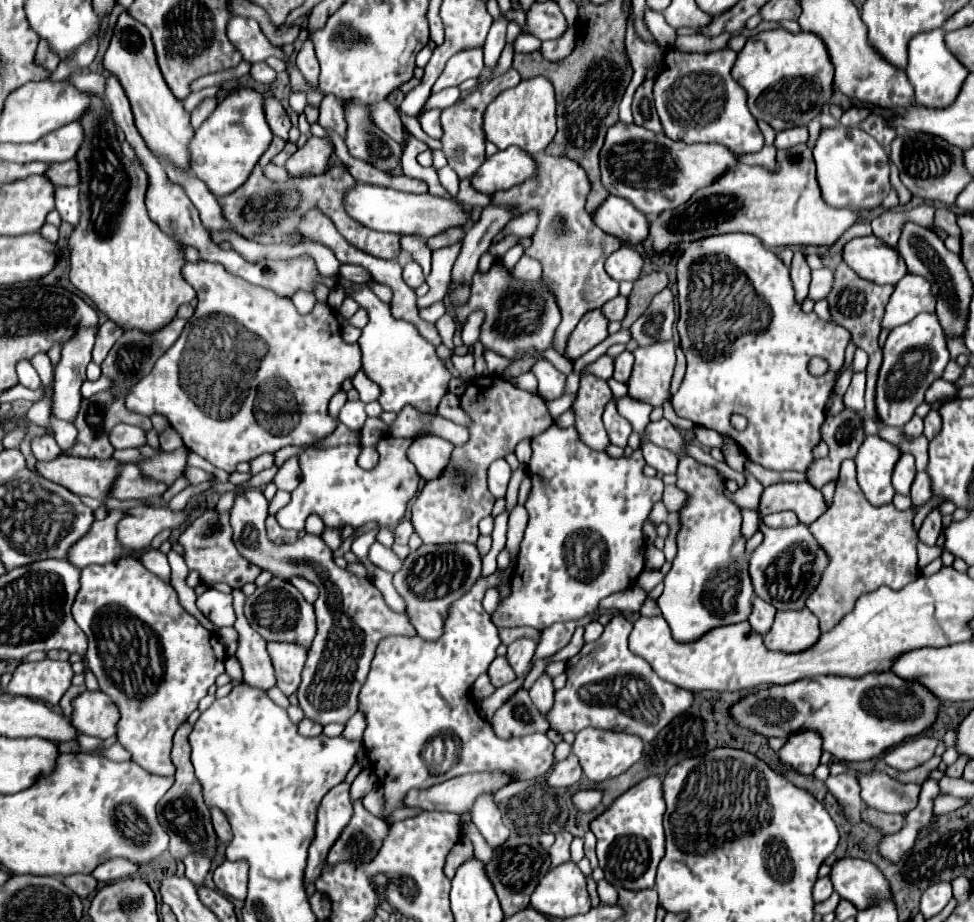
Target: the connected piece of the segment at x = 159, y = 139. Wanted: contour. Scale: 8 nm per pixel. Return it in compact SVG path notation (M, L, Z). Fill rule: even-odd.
M122 10L122 14L116 20L114 34L112 34L110 46L104 54L102 66L108 74L118 78L118 82L122 84L122 88L130 100L130 106L132 106L136 128L142 134L142 138L146 140L148 148L158 158L170 160L178 168L186 170L188 142L194 136L194 130L190 126L190 114L186 114L182 102L172 96L172 92L168 90L162 74L160 74L160 68L156 64L156 52L154 52L152 38L150 38L150 30L144 24L140 24L138 20L134 20L132 16L128 16L126 10Z

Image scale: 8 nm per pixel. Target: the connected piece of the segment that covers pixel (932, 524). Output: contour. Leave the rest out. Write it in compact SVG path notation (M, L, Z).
M932 510L920 528L920 542L924 542L926 546L934 546L938 540L940 528L942 528L942 516L938 510Z

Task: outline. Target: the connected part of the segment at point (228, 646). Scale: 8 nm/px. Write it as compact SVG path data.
M220 628L220 630L218 630L218 638L220 638L222 644L224 644L226 655L228 657L234 656L238 644L238 634L236 634L236 630L234 630L234 628Z

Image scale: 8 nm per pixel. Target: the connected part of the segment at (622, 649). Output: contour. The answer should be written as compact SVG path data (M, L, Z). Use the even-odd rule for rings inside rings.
M614 616L598 640L584 644L584 648L566 662L568 682L562 690L556 690L554 706L548 712L550 728L560 734L578 734L582 728L630 732L650 742L674 716L680 716L694 704L692 692L662 680L646 660L630 652L630 632L632 622L624 616Z

